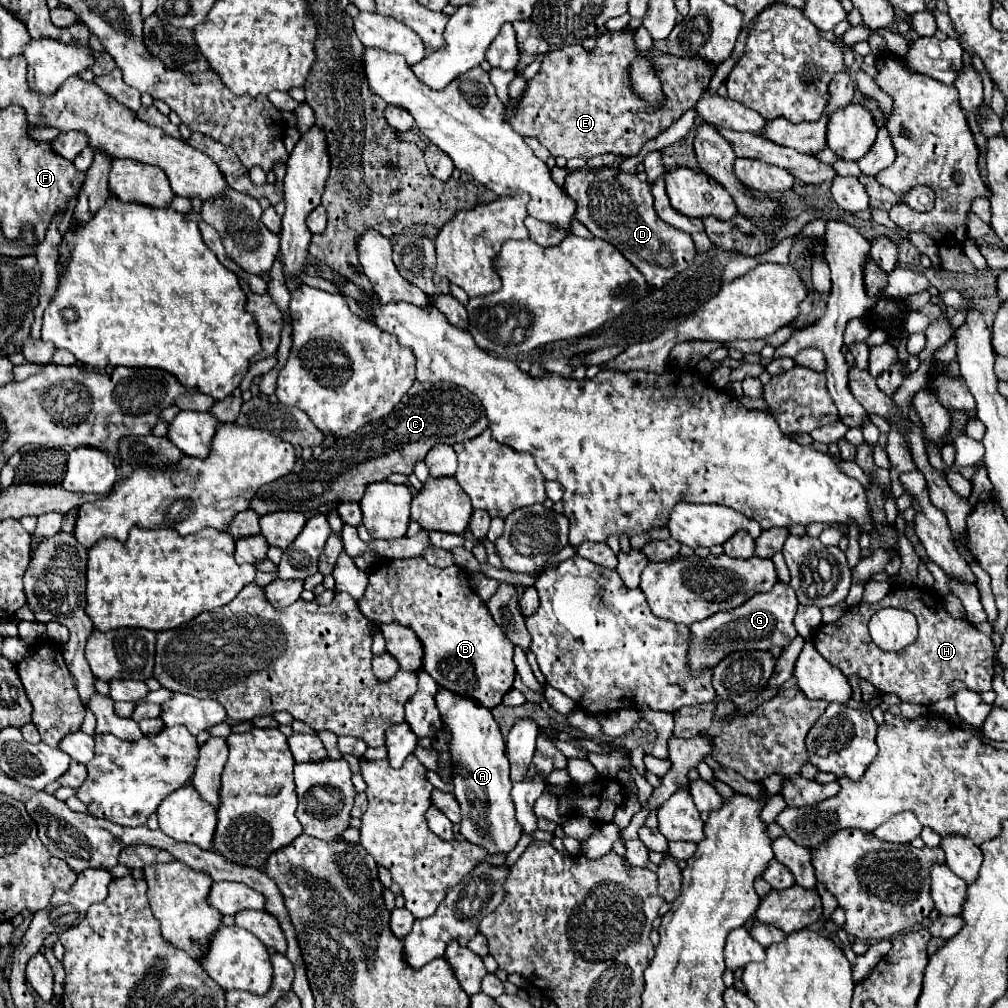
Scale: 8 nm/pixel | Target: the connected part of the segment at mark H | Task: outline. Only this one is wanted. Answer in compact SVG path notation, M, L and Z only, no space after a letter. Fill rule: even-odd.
M896 584L888 596L876 604L860 602L850 606L840 620L832 624L822 624L814 636L814 648L836 668L842 670L846 678L856 676L858 680L868 680L882 694L896 694L902 702L930 706L938 700L952 696L950 682L960 680L974 692L992 690L992 638L978 632L970 622L952 618L944 610L944 598L928 588ZM880 608L900 608L920 614L920 636L898 652L884 652L876 648L868 634L868 620Z

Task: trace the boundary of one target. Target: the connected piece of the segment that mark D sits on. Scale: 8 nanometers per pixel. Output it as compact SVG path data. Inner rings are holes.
M618 166L576 170L566 176L564 190L576 202L576 218L594 234L594 238L616 246L616 250L644 274L650 286L662 288L678 272L692 266L696 248L690 234L658 218L650 184L642 182L636 174L622 172Z

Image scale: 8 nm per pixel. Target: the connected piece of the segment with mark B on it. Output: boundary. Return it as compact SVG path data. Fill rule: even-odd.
M420 556L380 562L368 574L368 586L364 596L358 600L358 608L366 614L368 620L376 624L396 622L414 630L424 646L422 668L436 680L440 688L450 690L462 698L476 700L490 710L498 706L502 702L502 696L512 688L516 676L516 666L512 662L514 646L504 638L504 632L488 614L482 598L472 590L468 574L460 566L452 564L448 568L434 568Z

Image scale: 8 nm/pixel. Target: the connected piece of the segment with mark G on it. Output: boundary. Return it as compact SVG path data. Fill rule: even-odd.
M778 580L776 588L772 588L768 594L756 594L756 598L748 598L748 602L736 610L720 612L704 622L692 624L692 644L688 650L688 662L692 670L714 668L724 656L736 650L770 650L772 646L788 646L798 634L792 624L796 608L798 600L792 586Z

